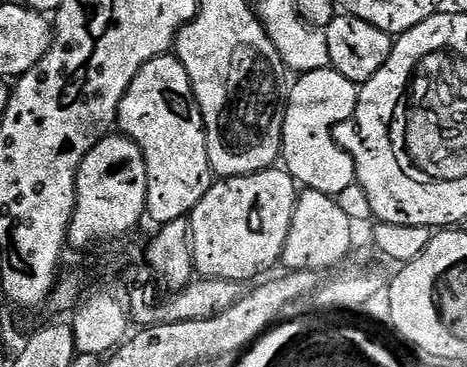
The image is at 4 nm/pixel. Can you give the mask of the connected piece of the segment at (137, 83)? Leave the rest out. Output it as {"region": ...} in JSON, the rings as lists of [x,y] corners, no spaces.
{"region":[[[166,55],[151,59],[135,75],[119,103],[116,128],[129,137],[143,151],[147,163],[147,210],[148,220],[157,221],[158,226],[171,223],[173,220],[188,218],[193,208],[207,195],[213,185],[215,174],[207,155],[207,139],[203,115],[197,106],[197,100],[191,87],[191,79],[176,55]]]}

